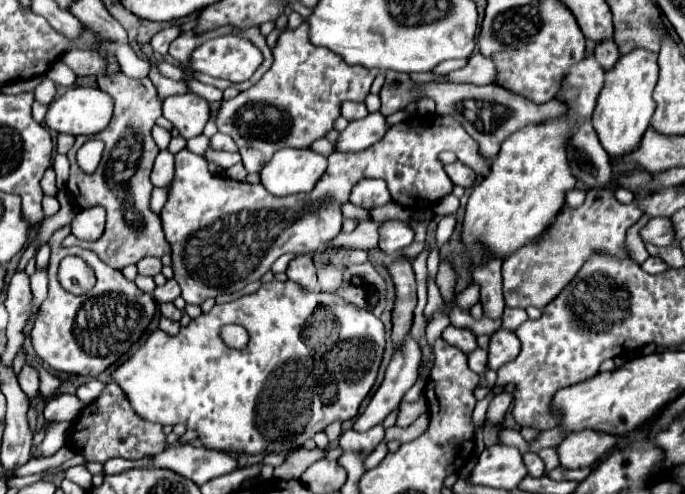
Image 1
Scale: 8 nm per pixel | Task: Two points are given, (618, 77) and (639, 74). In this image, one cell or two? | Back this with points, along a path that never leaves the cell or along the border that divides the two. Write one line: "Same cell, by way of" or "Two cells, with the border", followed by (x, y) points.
Same cell, by way of (628, 74)

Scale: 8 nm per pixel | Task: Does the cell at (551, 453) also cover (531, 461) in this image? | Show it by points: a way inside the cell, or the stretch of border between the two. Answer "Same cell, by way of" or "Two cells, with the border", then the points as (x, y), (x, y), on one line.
Two cells, with the border (537, 453), (545, 463), (544, 475)

